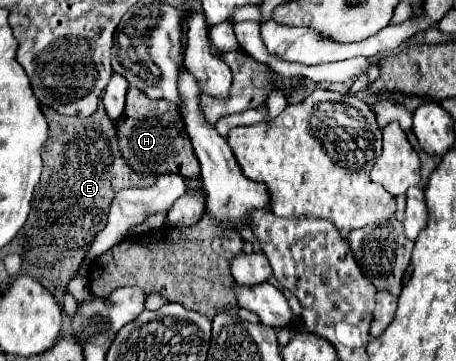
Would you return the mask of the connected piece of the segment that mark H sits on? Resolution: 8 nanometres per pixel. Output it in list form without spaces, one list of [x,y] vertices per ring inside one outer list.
[[[130,87],[124,113],[116,123],[116,133],[124,161],[128,161],[128,165],[132,165],[138,175],[158,177],[162,173],[176,173],[194,181],[200,177],[200,161],[194,155],[192,141],[186,133],[182,113],[176,103],[164,99],[152,101],[138,89]]]

